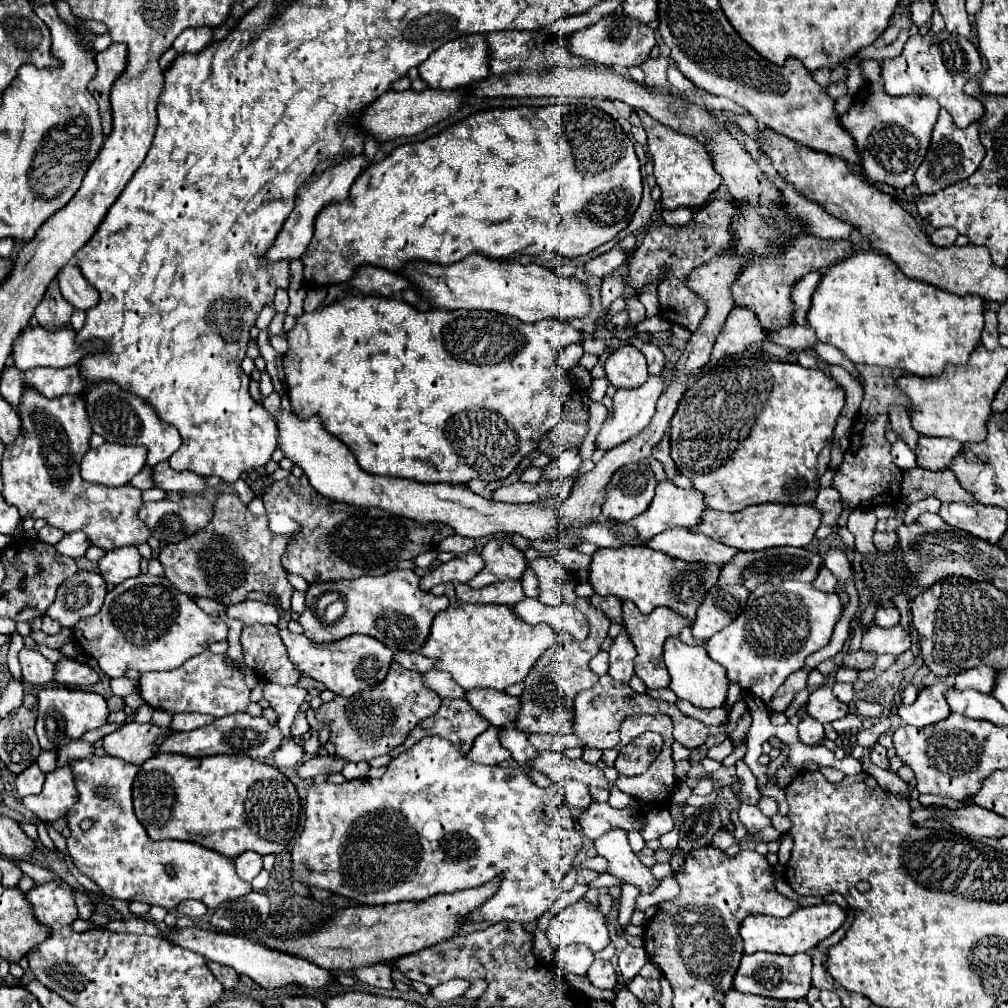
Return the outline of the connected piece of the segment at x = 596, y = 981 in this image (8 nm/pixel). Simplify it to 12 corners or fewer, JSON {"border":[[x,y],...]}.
{"border":[[595,960],[587,978],[595,988],[613,990],[617,972],[607,960]]}

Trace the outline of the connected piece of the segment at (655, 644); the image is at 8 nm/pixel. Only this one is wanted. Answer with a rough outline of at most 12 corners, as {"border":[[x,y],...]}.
{"border":[[623,602],[623,624],[637,648],[635,674],[667,688],[663,644],[691,620],[665,606],[649,616]]}

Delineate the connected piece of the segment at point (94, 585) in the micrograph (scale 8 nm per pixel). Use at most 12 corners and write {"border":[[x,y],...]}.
{"border":[[79,570],[45,614],[63,628],[99,612],[101,574]]}

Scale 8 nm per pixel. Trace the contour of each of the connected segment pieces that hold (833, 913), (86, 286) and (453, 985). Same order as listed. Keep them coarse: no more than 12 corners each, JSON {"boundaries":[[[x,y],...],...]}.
{"boundaries":[[[837,904],[751,914],[745,954],[813,950],[845,922]],[[75,264],[63,266],[57,280],[73,308],[89,310],[99,292]],[[451,980],[431,990],[435,1000],[451,1002],[459,998],[471,984]]]}

